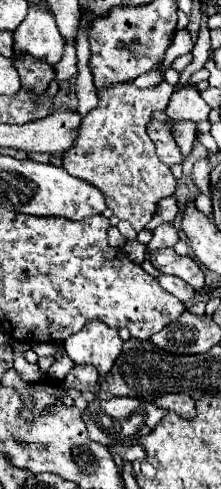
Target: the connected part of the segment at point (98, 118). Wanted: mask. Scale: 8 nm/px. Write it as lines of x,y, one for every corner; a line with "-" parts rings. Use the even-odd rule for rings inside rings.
132,82
100,88
96,92
100,100
98,106
86,114
76,146
64,154
64,170
96,186
104,194
106,206
120,220
128,220
136,232
144,230
152,220
156,204
176,190
176,178
170,168
158,160
156,148
146,132
148,120
152,120
154,112
162,112
168,106
172,92
174,88
168,82
144,90

